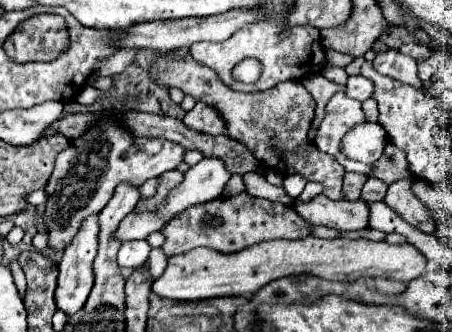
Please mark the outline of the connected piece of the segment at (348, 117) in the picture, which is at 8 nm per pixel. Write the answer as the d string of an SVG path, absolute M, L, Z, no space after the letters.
M336 93L326 107L326 117L322 125L318 127L314 143L320 151L334 155L340 165L347 172L358 172L364 175L374 173L373 165L358 161L350 161L342 157L342 137L352 129L352 125L360 125L366 121L366 115L362 111L362 103L346 97L344 93Z

